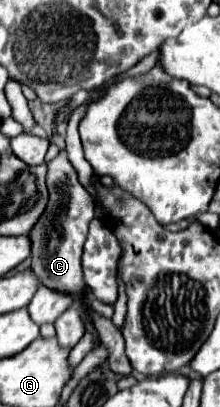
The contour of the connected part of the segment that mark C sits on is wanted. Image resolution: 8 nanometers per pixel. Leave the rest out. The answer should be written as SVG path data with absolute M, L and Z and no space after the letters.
M61 151L53 161L47 163L47 191L49 201L43 217L31 229L31 271L39 277L39 283L47 289L61 291L73 299L73 305L81 309L83 321L87 321L87 329L93 329L91 317L85 307L87 299L87 285L83 281L81 271L81 253L87 239L87 229L91 217L95 217L95 203L91 193L79 183L77 171L67 159L67 153Z

